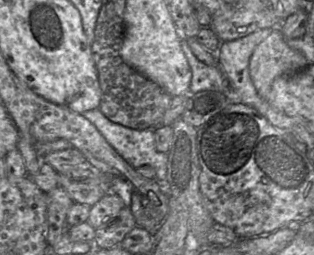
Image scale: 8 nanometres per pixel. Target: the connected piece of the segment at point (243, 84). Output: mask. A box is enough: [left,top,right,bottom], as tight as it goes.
[218,28,273,111]

